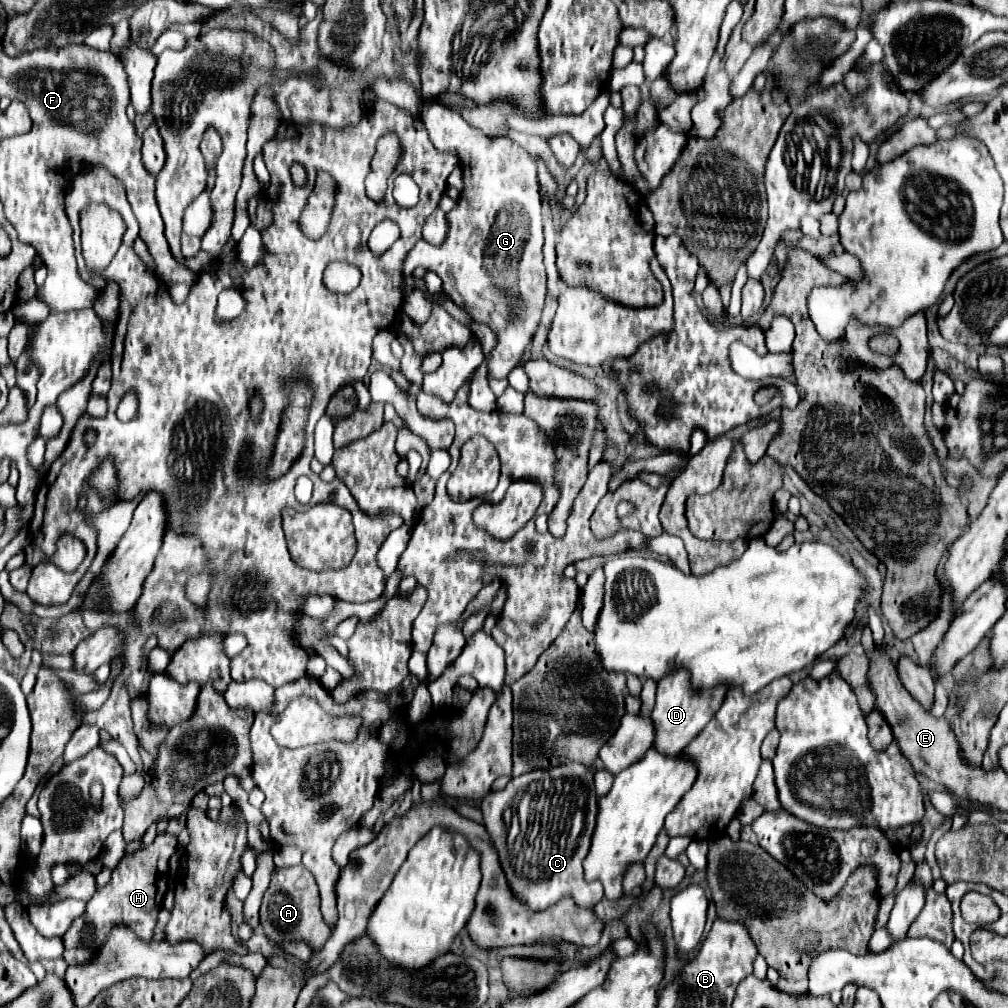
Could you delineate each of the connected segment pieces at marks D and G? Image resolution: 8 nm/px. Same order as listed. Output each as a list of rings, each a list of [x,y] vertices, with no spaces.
[[[678,670],[672,672],[670,676],[662,678],[662,682],[658,682],[658,692],[656,692],[656,706],[652,710],[652,724],[654,724],[654,750],[658,750],[660,754],[666,756],[678,756],[684,746],[688,746],[702,730],[704,726],[710,722],[710,718],[714,718],[714,714],[718,712],[718,708],[724,702],[726,696],[726,688],[724,686],[716,686],[704,692],[690,692],[690,682],[688,682],[688,674],[686,670]]]
[[[424,104],[422,122],[430,134],[432,144],[440,152],[458,154],[464,188],[460,192],[458,204],[446,214],[448,236],[440,246],[426,240],[418,240],[416,246],[406,256],[402,272],[412,274],[416,266],[436,272],[442,278],[444,292],[462,306],[478,324],[486,324],[496,336],[496,348],[490,352],[488,374],[492,378],[508,378],[508,374],[520,364],[526,348],[530,346],[546,300],[546,270],[542,260],[542,204],[540,204],[540,184],[536,176],[536,164],[532,156],[508,136],[490,138],[480,128],[470,126],[462,114],[454,108],[442,104]]]

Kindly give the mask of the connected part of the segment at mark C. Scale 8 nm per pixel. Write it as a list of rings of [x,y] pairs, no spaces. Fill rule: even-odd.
[[[568,762],[556,768],[548,768],[548,770],[532,770],[528,774],[516,776],[512,778],[504,790],[500,792],[490,792],[484,802],[482,802],[482,814],[484,814],[484,826],[498,850],[500,862],[502,862],[502,870],[506,874],[508,886],[512,890],[512,894],[520,900],[526,902],[532,910],[544,910],[552,904],[556,904],[562,898],[574,898],[574,902],[578,902],[578,906],[590,906],[594,908],[600,900],[602,900],[602,884],[600,882],[586,882],[582,876],[582,860],[588,854],[590,848],[590,838],[596,826],[596,790],[594,790],[594,768],[582,766],[578,762]],[[518,802],[520,806],[530,806],[528,810],[528,820],[520,818],[520,834],[516,836],[514,844],[508,844],[508,830],[504,824],[504,804],[514,804]]]

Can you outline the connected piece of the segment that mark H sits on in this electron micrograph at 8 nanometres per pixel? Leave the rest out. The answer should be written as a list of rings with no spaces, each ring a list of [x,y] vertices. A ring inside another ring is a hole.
[[[168,832],[158,834],[156,840],[146,850],[142,850],[140,854],[134,854],[134,856],[124,856],[118,862],[118,866],[112,872],[112,880],[94,892],[94,896],[86,904],[84,914],[80,918],[76,918],[74,924],[70,926],[70,930],[64,934],[64,960],[66,960],[66,964],[90,962],[94,958],[98,946],[86,948],[86,946],[80,946],[80,942],[76,943],[76,940],[78,938],[98,938],[98,944],[100,944],[102,940],[108,938],[108,934],[114,926],[128,926],[144,942],[152,940],[156,916],[158,916],[158,910],[162,906],[164,892],[168,888],[168,884],[166,884],[168,858],[174,854],[176,844],[178,844],[176,836],[172,836]]]

